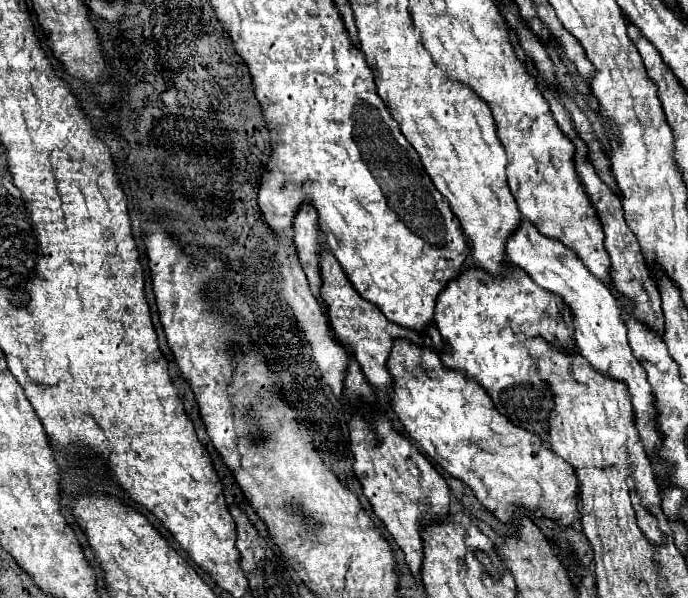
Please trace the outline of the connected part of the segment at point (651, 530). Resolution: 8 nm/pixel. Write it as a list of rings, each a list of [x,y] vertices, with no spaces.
[[[631,488],[631,502],[633,502],[633,508],[635,508],[635,512],[637,512],[637,522],[639,522],[639,528],[643,530],[643,534],[653,542],[653,544],[663,544],[663,534],[661,534],[661,530],[657,528],[657,520],[655,520],[655,516],[651,514],[651,512],[647,512],[645,508],[641,508],[641,504],[639,504],[639,496],[635,494],[635,490]]]

